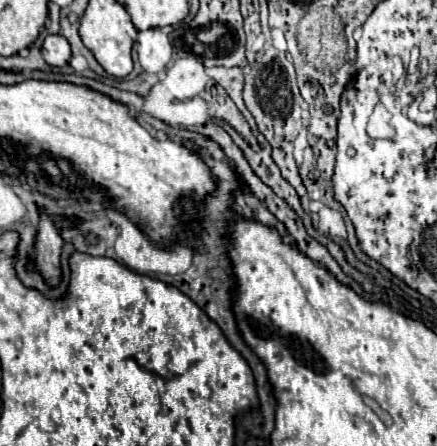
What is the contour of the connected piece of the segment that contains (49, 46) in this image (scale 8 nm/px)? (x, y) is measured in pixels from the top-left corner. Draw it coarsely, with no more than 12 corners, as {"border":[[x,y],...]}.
{"border":[[47,36],[43,58],[49,66],[65,66],[71,58],[69,42]]}

